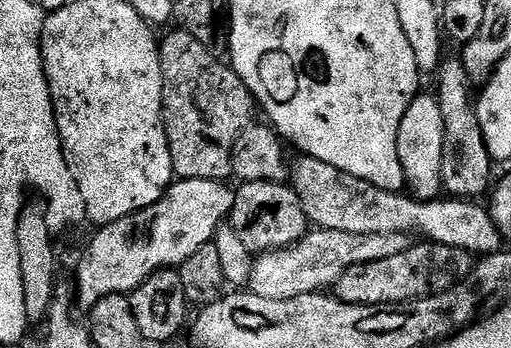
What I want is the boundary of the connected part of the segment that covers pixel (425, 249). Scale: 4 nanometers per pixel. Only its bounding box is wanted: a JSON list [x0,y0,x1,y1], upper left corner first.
[331,242,474,306]

